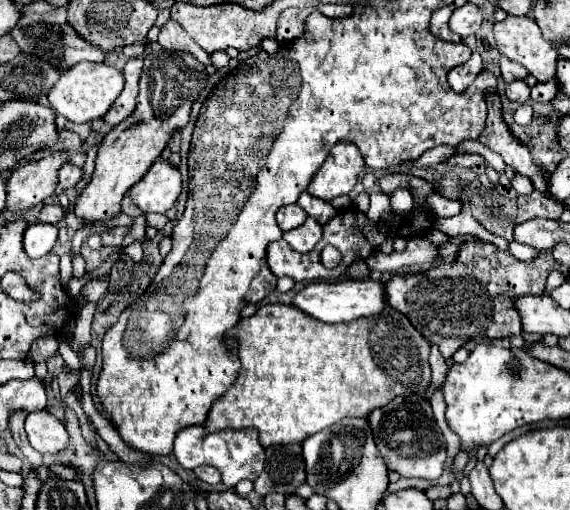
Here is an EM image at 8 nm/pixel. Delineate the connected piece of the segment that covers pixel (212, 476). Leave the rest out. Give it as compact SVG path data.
M200 466L200 468L194 468L194 474L196 474L202 482L212 484L212 486L220 482L220 472L218 472L216 468L212 468L212 466Z

